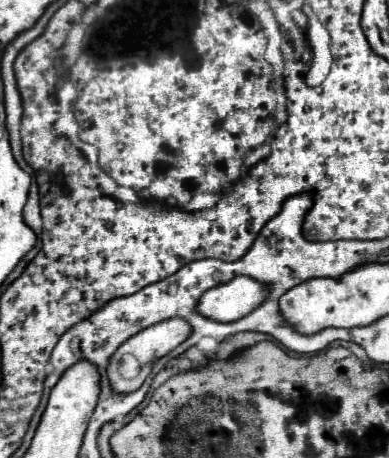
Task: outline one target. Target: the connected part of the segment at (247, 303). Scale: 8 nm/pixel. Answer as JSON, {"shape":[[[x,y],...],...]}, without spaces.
{"shape":[[[239,275],[205,291],[197,309],[209,319],[227,323],[249,315],[267,299],[267,295],[269,285],[263,285],[247,275]]]}

